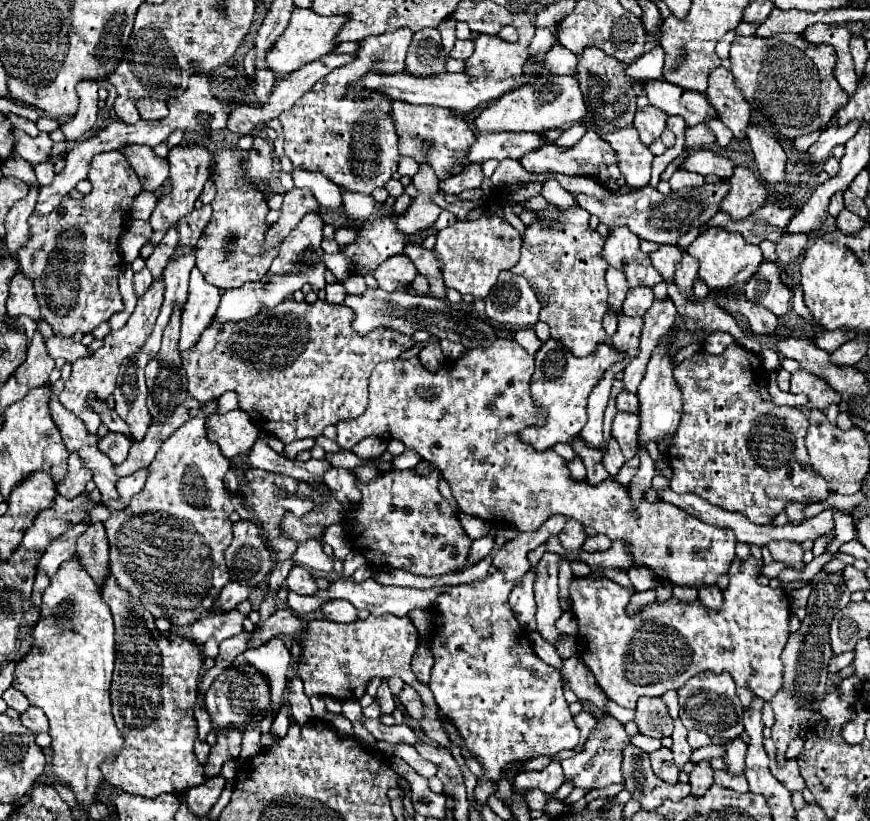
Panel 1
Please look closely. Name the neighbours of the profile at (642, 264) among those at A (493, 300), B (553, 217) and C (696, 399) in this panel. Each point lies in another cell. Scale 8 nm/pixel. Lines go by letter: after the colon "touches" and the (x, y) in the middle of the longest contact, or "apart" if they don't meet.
A: apart
B: touches (602, 255)
C: apart

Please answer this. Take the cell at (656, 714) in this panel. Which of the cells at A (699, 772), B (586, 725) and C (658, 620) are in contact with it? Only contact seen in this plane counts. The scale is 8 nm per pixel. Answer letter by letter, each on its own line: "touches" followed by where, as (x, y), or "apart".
A: apart
B: apart
C: touches (646, 696)

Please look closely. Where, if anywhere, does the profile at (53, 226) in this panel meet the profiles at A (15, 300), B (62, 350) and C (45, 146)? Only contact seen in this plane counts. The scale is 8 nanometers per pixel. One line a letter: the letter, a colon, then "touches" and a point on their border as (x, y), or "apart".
A: touches (34, 291)
B: touches (63, 336)
C: apart

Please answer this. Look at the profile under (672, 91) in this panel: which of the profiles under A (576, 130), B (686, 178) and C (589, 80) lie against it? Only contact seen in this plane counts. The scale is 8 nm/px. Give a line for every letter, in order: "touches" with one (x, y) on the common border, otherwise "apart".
A: apart
B: apart
C: touches (634, 89)

